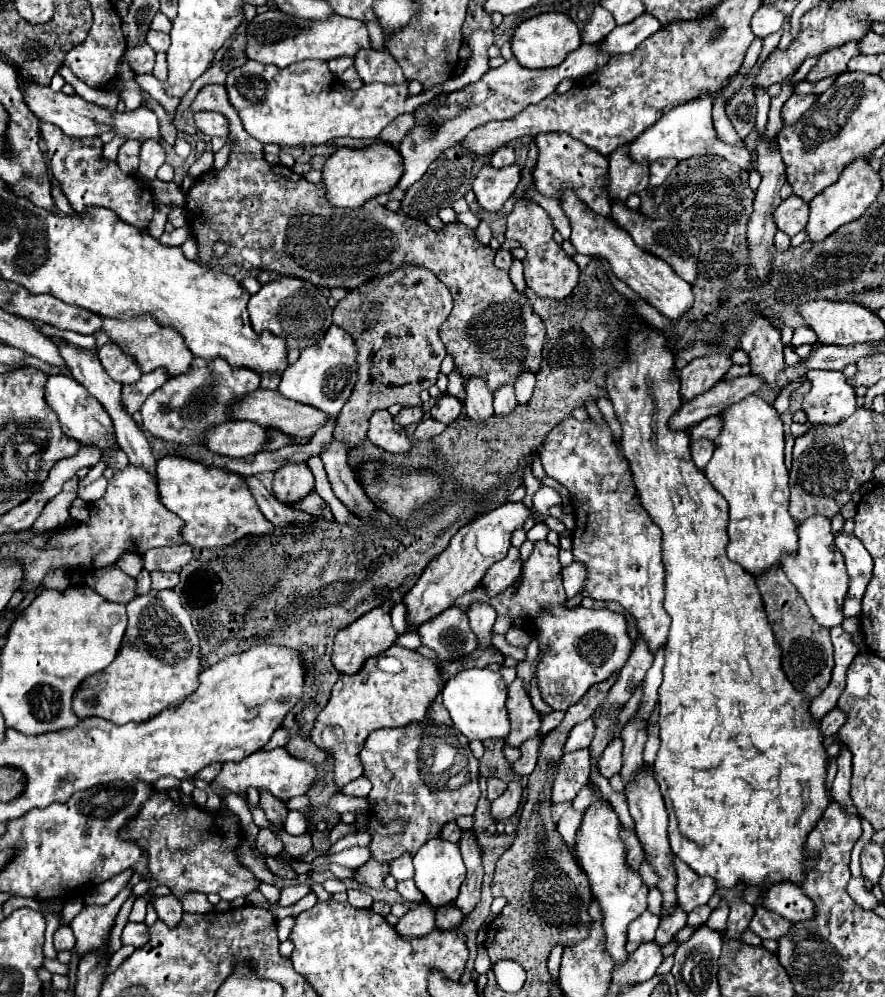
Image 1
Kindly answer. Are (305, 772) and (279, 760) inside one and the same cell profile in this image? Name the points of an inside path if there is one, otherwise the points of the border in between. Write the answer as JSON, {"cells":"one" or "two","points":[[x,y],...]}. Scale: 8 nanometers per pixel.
{"cells":"one","points":[[292,769]]}

